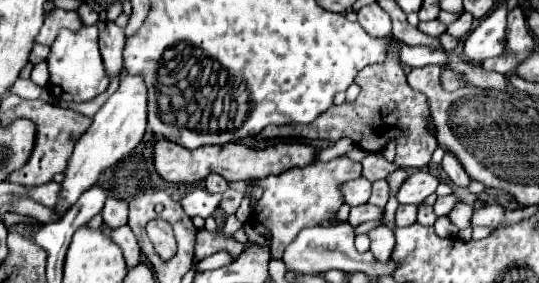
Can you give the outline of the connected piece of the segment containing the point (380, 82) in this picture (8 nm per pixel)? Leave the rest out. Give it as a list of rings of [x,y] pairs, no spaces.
[[[389,47],[389,55],[385,63],[365,67],[355,83],[361,87],[359,97],[353,103],[333,105],[325,115],[317,117],[317,121],[309,125],[285,125],[265,127],[255,139],[277,139],[277,137],[303,137],[303,139],[325,139],[339,141],[341,137],[349,137],[361,149],[375,153],[383,151],[389,139],[397,141],[397,165],[399,167],[423,167],[431,161],[433,151],[437,149],[435,137],[429,131],[429,103],[423,93],[413,91],[407,83],[405,67],[397,63],[397,51]]]

